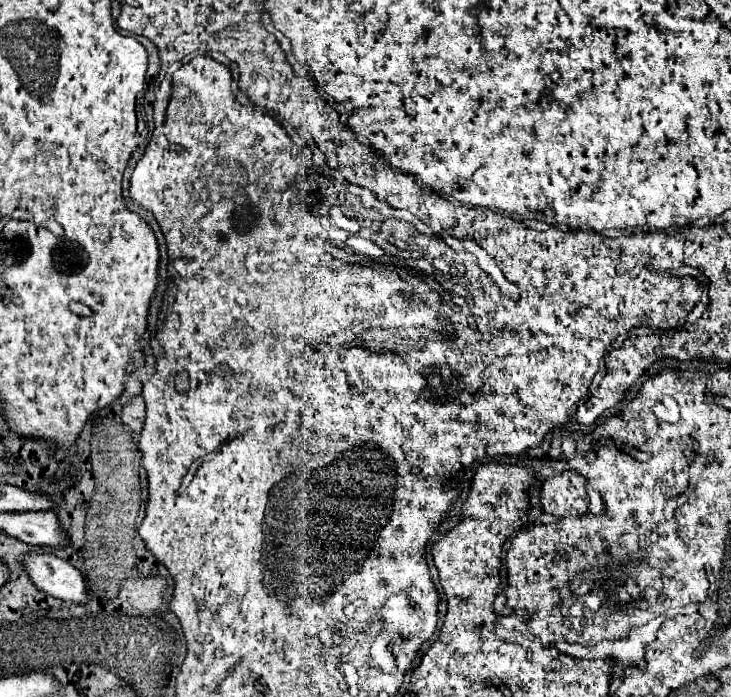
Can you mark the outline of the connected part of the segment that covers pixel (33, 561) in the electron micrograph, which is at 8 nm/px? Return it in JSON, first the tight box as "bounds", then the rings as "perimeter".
{"bounds":[21,553,87,603],"perimeter":[[[27,553],[21,555],[21,565],[37,589],[63,601],[87,603],[85,579],[71,563],[55,555]]]}

